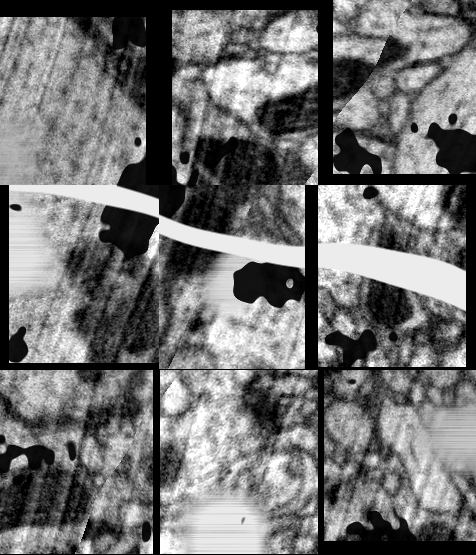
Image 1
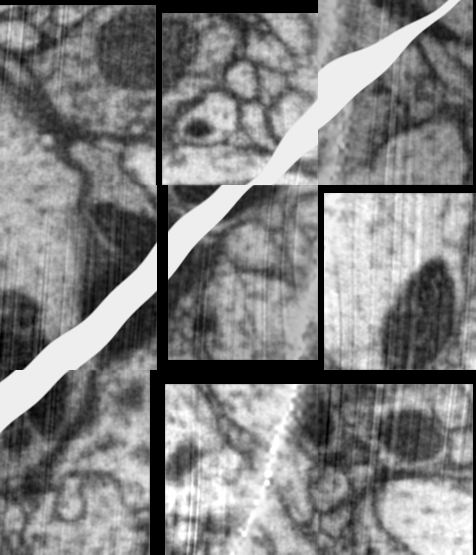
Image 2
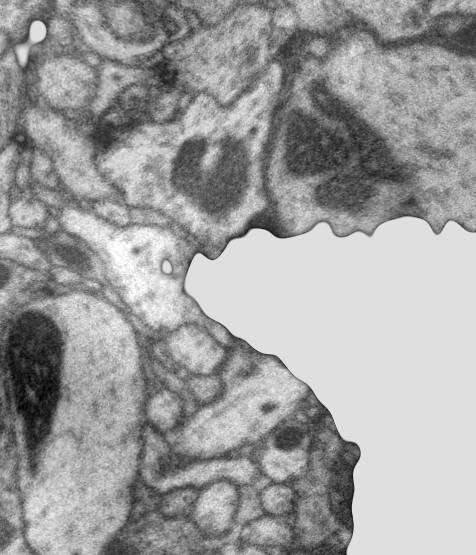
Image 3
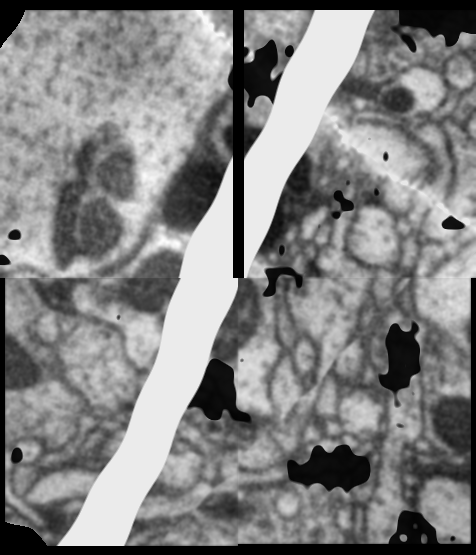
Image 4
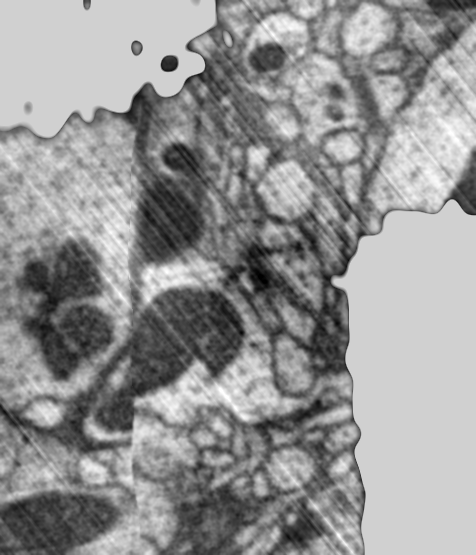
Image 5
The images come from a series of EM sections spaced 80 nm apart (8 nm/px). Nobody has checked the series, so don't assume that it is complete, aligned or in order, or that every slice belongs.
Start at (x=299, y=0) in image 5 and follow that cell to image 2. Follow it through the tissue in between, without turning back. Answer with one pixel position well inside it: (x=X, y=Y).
(x=243, y=77)

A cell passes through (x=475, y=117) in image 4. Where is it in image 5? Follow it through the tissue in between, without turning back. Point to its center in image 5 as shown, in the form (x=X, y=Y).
(x=373, y=25)

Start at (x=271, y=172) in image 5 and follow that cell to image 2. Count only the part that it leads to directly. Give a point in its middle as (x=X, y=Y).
(x=250, y=246)

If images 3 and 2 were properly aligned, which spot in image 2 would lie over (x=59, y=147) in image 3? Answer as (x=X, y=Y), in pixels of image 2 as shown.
(x=276, y=512)

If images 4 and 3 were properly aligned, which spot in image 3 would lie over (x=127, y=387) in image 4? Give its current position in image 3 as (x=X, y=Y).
(x=186, y=79)

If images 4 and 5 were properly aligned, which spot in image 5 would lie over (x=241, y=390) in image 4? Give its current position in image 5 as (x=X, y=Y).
(x=257, y=400)

